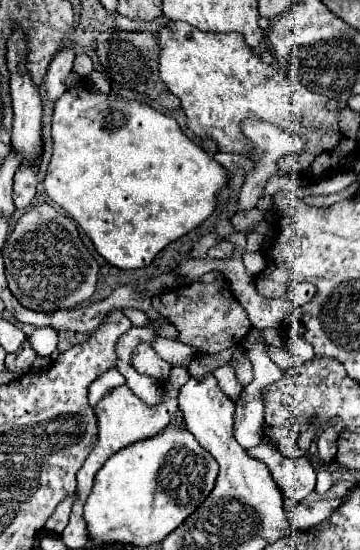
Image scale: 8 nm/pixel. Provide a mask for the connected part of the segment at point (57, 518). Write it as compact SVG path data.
M73 494L71 498L65 498L65 500L57 506L57 510L51 514L51 518L47 520L45 530L53 532L53 534L61 534L61 530L63 530L63 528L67 526L67 522L69 522L69 512L71 512L73 502L75 502L75 494Z

